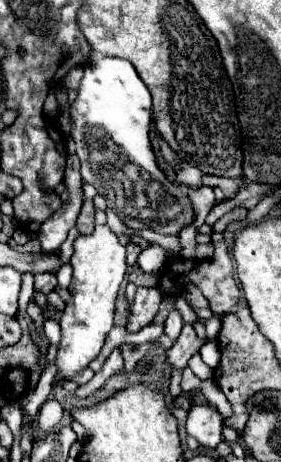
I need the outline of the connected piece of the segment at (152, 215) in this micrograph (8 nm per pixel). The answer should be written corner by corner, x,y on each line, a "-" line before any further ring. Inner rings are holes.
102,57
84,69
84,79
78,89
76,101
70,105
72,115
72,139
76,143
76,155
82,163
82,179
96,187
106,199
108,207
130,229
150,229
162,235
178,235
184,227
194,223
194,209
186,191
166,179
164,171
156,163
156,155
150,143
150,119
152,97
144,81
138,77
134,65
126,59

